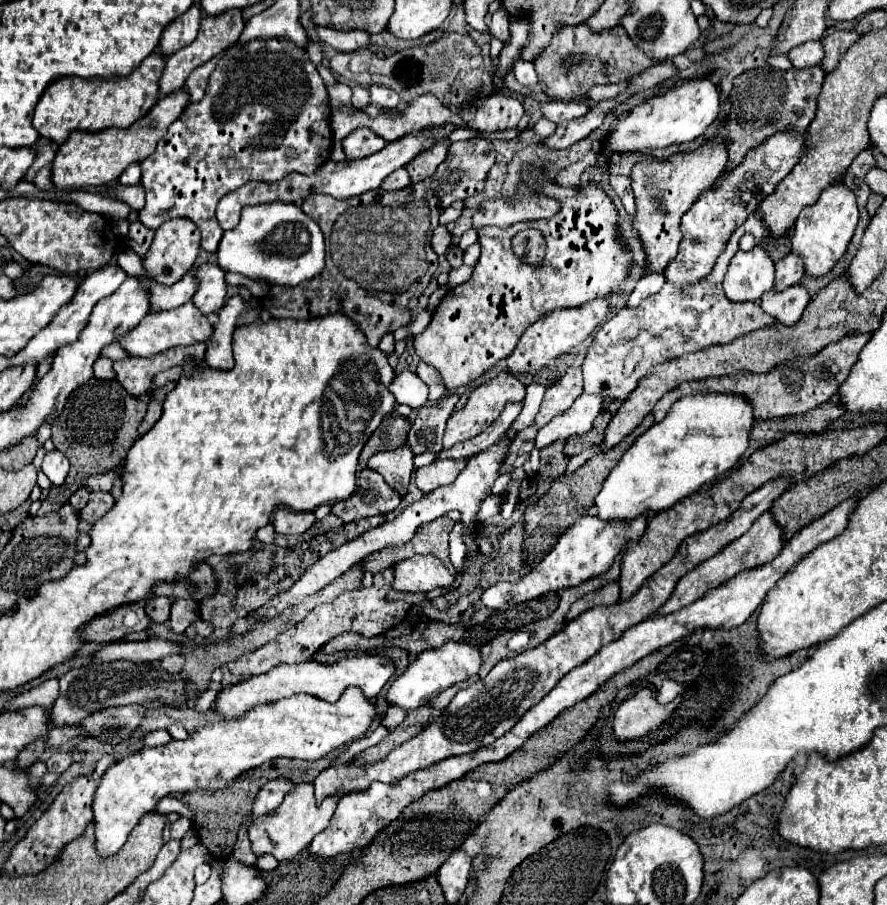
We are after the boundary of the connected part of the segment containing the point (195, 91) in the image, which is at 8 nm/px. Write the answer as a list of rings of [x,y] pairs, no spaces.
[[[220,53],[218,57],[214,57],[212,61],[204,63],[202,67],[194,69],[192,75],[186,79],[186,85],[184,85],[184,87],[186,87],[186,91],[188,91],[188,103],[198,103],[198,99],[204,97],[204,89],[206,89],[208,77],[210,77],[210,73],[214,71],[214,67],[216,67],[216,63],[218,63],[220,57],[222,57],[222,53]]]

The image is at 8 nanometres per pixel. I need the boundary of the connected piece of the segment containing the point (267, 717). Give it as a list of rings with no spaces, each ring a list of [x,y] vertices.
[[[350,687],[338,703],[326,703],[312,695],[294,695],[280,703],[258,705],[238,721],[222,719],[210,723],[186,741],[172,741],[156,749],[144,747],[114,763],[98,783],[92,803],[96,853],[100,857],[116,855],[140,819],[146,813],[154,813],[158,801],[166,795],[186,795],[196,789],[226,789],[242,773],[278,757],[304,761],[322,759],[364,737],[374,717],[374,703],[370,703],[358,687]]]

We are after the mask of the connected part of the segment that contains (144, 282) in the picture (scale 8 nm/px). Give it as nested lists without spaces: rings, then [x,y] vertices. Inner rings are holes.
[[[170,219],[166,223],[162,223],[154,235],[154,241],[152,241],[148,253],[142,259],[142,267],[144,267],[146,275],[138,277],[140,285],[146,291],[150,291],[152,281],[162,283],[162,285],[174,285],[176,281],[182,279],[182,275],[186,271],[192,269],[198,251],[200,251],[200,231],[190,219]]]

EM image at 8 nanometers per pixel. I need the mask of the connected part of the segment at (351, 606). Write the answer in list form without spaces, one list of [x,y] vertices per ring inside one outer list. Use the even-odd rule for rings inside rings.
[[[384,569],[380,573],[374,575],[374,585],[372,587],[362,587],[356,591],[348,591],[342,593],[334,603],[328,605],[318,605],[312,613],[306,615],[306,619],[290,629],[286,629],[276,641],[264,645],[258,651],[246,653],[240,659],[228,663],[228,669],[232,675],[236,677],[252,677],[252,675],[262,675],[268,673],[270,669],[278,667],[280,663],[304,663],[310,661],[312,655],[324,647],[330,639],[354,631],[360,633],[364,637],[376,637],[392,627],[396,627],[398,623],[404,621],[410,605],[406,605],[404,601],[386,601],[386,593],[392,589],[392,581],[394,581],[394,569]]]

